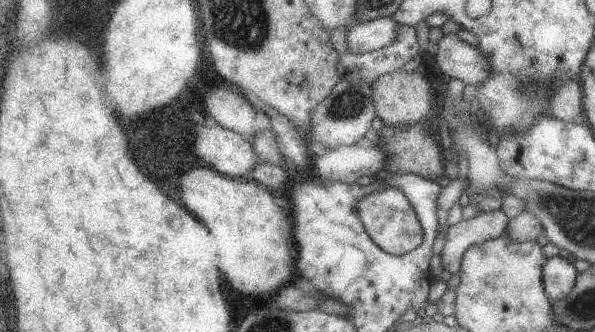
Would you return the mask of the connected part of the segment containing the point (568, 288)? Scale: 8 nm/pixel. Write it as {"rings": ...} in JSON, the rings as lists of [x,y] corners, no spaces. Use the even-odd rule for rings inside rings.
{"rings":[[[557,256],[548,259],[542,275],[545,293],[551,301],[559,302],[573,290],[578,272],[571,260]]]}

